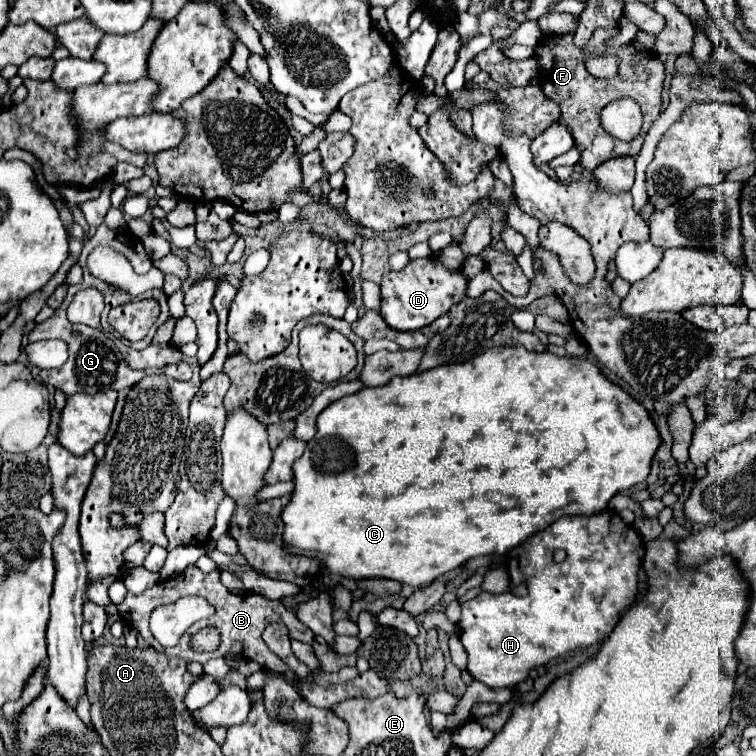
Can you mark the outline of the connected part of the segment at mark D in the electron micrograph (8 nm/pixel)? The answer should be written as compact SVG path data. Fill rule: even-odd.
M422 258L410 262L398 272L390 272L382 278L382 304L380 316L384 322L400 332L420 330L432 324L438 316L446 314L452 304L460 302L466 296L466 278L462 272L450 272L434 258Z

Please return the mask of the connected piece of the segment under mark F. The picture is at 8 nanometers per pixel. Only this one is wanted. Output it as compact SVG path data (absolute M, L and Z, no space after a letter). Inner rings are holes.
M596 30L594 36L590 38L590 42L584 48L576 48L572 42L572 34L566 36L548 36L540 42L538 46L538 62L540 62L540 86L544 90L544 94L548 98L552 98L558 106L560 106L560 120L562 124L566 124L572 130L572 136L576 138L576 146L580 148L580 166L586 170L594 170L596 166L600 166L602 162L606 162L608 158L614 156L636 156L642 148L644 136L650 128L650 124L658 118L660 114L660 92L662 92L662 80L664 80L664 66L658 60L658 56L654 54L644 54L642 60L636 62L628 62L632 50L630 46L622 46L614 52L614 56L618 58L618 74L612 78L596 78L586 70L586 58L588 56L606 56L602 54L604 50L604 42L608 38L612 38L616 34L616 30ZM614 98L634 98L640 106L642 106L642 114L644 114L644 126L640 130L640 134L632 140L632 142L618 142L616 138L612 138L610 134L604 132L604 128L600 126L600 110Z

